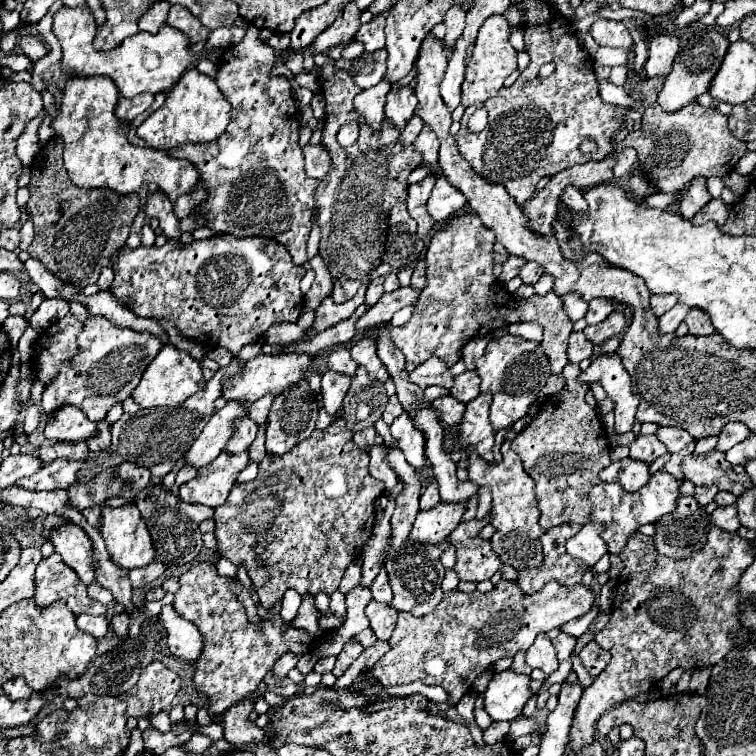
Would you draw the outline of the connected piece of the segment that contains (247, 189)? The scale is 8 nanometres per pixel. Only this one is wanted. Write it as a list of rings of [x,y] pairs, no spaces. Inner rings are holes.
[[[250,25],[246,29],[246,37],[242,43],[228,47],[220,57],[220,69],[216,75],[216,83],[222,95],[232,103],[230,125],[226,131],[214,139],[212,143],[188,143],[170,149],[168,153],[178,159],[188,159],[200,173],[196,189],[202,187],[206,191],[206,199],[192,209],[192,213],[204,215],[206,227],[210,227],[216,235],[234,235],[234,237],[266,237],[266,233],[282,243],[296,265],[302,265],[306,257],[306,241],[312,229],[312,213],[314,213],[314,189],[318,187],[316,179],[310,179],[304,173],[304,157],[298,145],[298,105],[292,97],[292,87],[286,77],[270,77],[270,69],[276,63],[274,49],[260,39],[258,27]]]

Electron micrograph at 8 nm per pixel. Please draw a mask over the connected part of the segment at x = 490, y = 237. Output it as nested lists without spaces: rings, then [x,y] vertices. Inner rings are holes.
[[[458,213],[454,215],[440,231],[436,231],[430,239],[430,245],[426,249],[426,287],[420,293],[420,299],[414,305],[412,317],[402,327],[392,327],[392,341],[396,347],[406,355],[406,361],[420,365],[428,357],[442,359],[448,367],[452,367],[462,357],[462,347],[474,339],[474,337],[486,337],[492,331],[510,325],[510,323],[524,323],[534,321],[544,327],[544,353],[550,359],[552,373],[562,373],[564,365],[568,363],[568,335],[572,331],[572,321],[568,319],[562,299],[556,293],[548,293],[544,297],[532,295],[528,299],[516,299],[513,294],[507,292],[505,287],[492,275],[494,259],[494,243],[496,235],[484,227],[480,217],[476,213]]]

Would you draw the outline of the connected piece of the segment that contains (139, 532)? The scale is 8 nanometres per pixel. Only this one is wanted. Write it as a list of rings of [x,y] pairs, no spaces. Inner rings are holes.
[[[124,505],[124,507],[102,507],[100,515],[100,533],[106,539],[108,551],[118,563],[118,567],[124,567],[126,571],[134,567],[146,567],[154,559],[154,545],[146,527],[146,521],[136,505]]]

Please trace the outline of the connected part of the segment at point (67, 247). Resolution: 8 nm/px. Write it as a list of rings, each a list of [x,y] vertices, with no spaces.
[[[52,137],[30,165],[30,201],[26,207],[32,213],[36,235],[28,255],[38,259],[62,283],[86,287],[98,281],[100,269],[108,267],[112,255],[126,243],[130,225],[140,211],[140,197],[136,193],[116,195],[108,189],[84,191],[72,185],[62,165],[62,145],[60,137]]]

